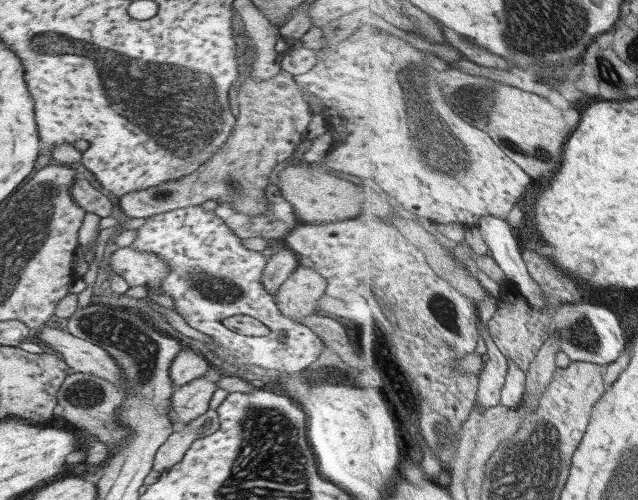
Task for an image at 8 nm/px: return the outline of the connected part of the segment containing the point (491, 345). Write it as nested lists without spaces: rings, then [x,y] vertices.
[[[481,327],[480,332],[486,340],[490,359],[486,362],[485,371],[479,376],[481,386],[477,393],[477,401],[479,406],[486,409],[501,405],[501,390],[507,382],[509,362],[507,362],[507,355],[495,342],[491,328]]]

